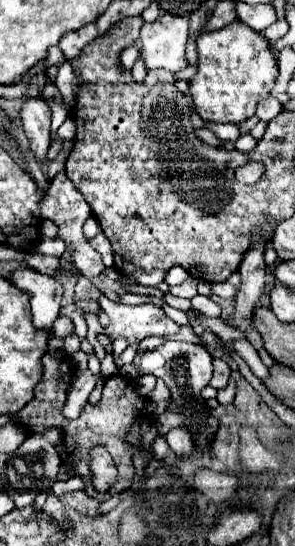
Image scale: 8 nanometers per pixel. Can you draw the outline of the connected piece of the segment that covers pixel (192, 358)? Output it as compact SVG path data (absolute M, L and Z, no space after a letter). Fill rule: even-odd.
M165 341L163 345L151 349L151 351L141 351L135 359L133 365L139 375L155 375L161 377L169 389L171 397L177 405L177 411L165 411L157 419L157 431L167 433L173 427L187 427L193 433L193 443L197 447L209 447L213 443L213 437L217 433L217 417L211 415L211 409L205 405L205 401L199 397L201 389L207 387L207 381L211 379L213 357L207 351L203 343L183 343L183 341Z

